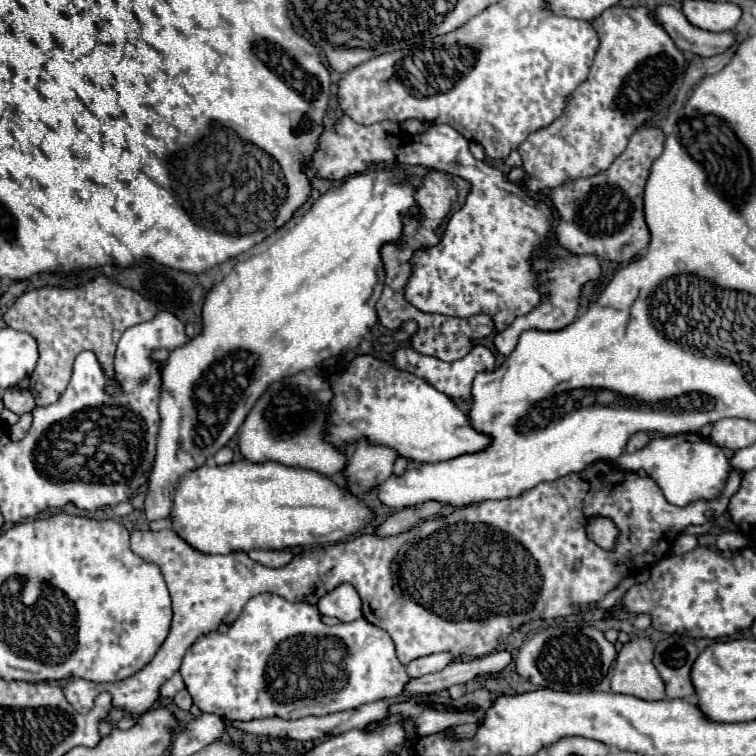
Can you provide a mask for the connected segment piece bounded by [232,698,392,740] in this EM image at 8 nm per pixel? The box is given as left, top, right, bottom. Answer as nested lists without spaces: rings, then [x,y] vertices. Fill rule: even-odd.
[[[382,698],[370,704],[364,704],[354,710],[344,710],[344,712],[334,712],[326,716],[306,716],[298,720],[282,720],[282,718],[262,718],[262,720],[250,720],[250,722],[232,722],[236,728],[246,730],[250,734],[266,734],[266,736],[280,736],[280,738],[294,738],[294,740],[322,740],[328,736],[336,736],[354,728],[364,728],[370,722],[384,720],[388,718],[388,708],[392,704],[392,698]]]

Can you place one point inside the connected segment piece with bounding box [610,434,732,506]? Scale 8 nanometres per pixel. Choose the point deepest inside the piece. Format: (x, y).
(687, 467)

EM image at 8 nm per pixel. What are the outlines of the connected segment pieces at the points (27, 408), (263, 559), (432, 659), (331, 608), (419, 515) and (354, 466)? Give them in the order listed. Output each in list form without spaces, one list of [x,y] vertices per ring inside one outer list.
[[[14,386],[14,388],[8,388],[6,390],[6,398],[4,398],[4,404],[8,410],[12,410],[14,414],[26,414],[26,412],[32,412],[34,410],[34,396],[20,388],[20,386]]]
[[[250,550],[248,556],[270,568],[280,568],[292,560],[292,554],[284,550]]]
[[[430,654],[430,656],[424,656],[424,658],[418,658],[418,660],[410,662],[406,666],[406,672],[408,672],[410,678],[418,678],[418,676],[424,676],[424,674],[438,672],[454,660],[456,660],[454,654]]]
[[[342,584],[334,588],[334,592],[326,594],[318,602],[318,610],[320,614],[338,618],[340,622],[354,622],[362,618],[362,602],[352,584]]]
[[[430,500],[430,502],[424,502],[420,506],[414,506],[414,508],[404,508],[400,512],[396,512],[394,516],[390,516],[380,528],[378,528],[378,536],[396,536],[404,530],[410,530],[412,526],[416,526],[418,522],[422,520],[428,520],[428,518],[434,518],[436,514],[442,512],[442,504],[436,502],[436,500]]]
[[[366,438],[358,440],[356,452],[346,466],[346,476],[350,480],[350,492],[352,494],[368,492],[376,484],[386,480],[392,474],[392,466],[396,458],[398,458],[398,452],[390,446],[370,444]]]

